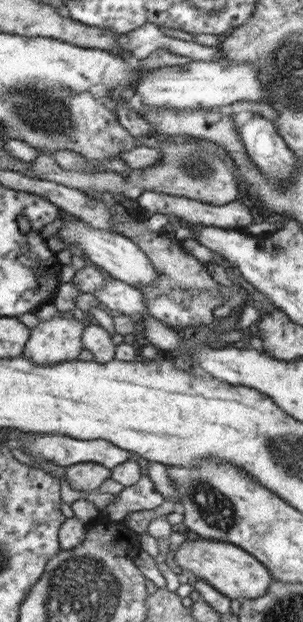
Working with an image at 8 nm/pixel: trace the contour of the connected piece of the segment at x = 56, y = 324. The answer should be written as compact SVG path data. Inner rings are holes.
M52 317L46 321L39 321L29 332L29 340L25 344L21 356L29 357L34 364L44 366L45 364L56 364L65 360L74 360L78 352L82 350L81 334L86 328L86 322L76 321L74 317Z

